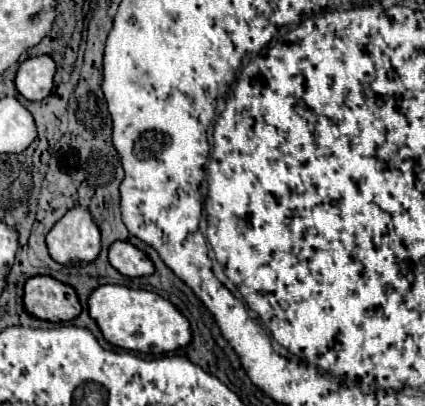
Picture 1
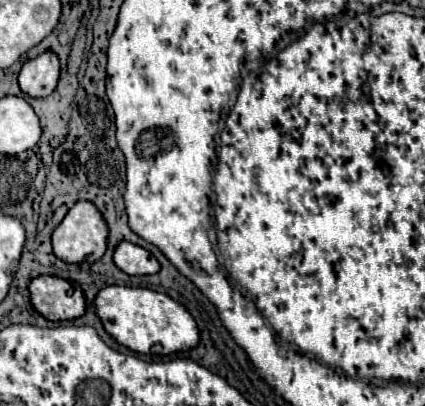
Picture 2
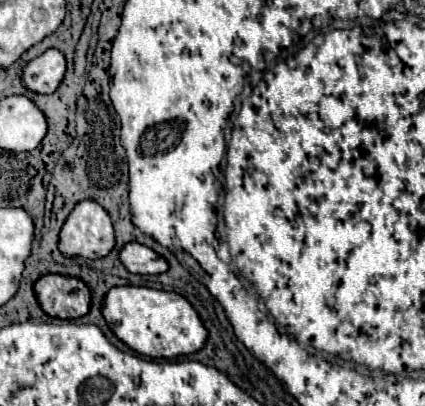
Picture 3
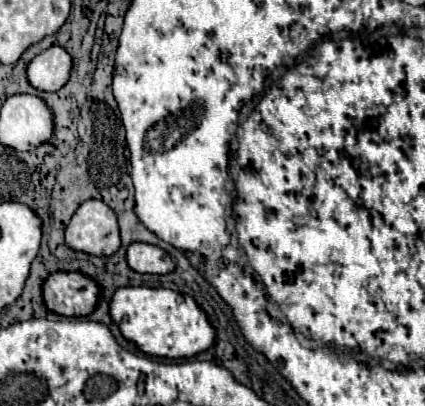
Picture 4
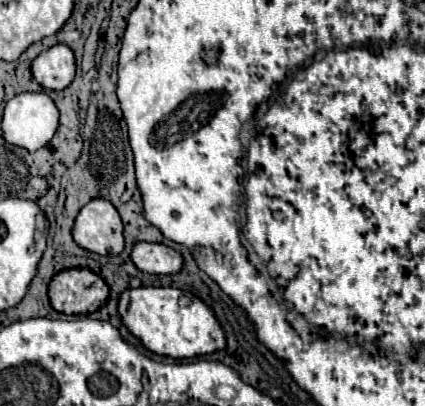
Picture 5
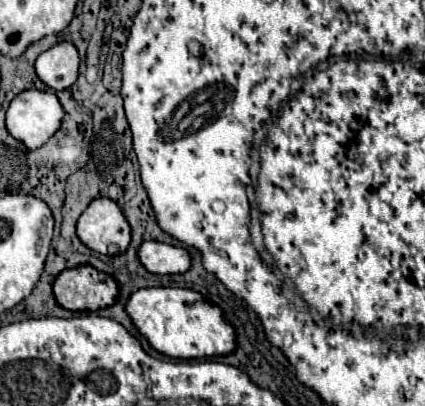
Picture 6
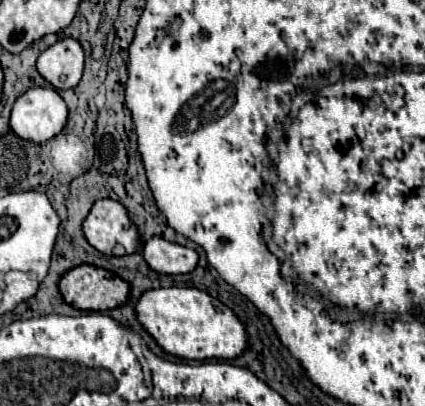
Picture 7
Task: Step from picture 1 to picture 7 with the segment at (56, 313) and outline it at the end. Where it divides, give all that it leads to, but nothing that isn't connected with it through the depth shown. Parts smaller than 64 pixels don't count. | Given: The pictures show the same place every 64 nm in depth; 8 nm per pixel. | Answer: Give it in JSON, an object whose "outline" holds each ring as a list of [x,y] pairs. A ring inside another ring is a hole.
{"outline":[[[82,264],[66,272],[60,280],[64,300],[78,310],[110,310],[126,304],[130,284],[110,270]]]}

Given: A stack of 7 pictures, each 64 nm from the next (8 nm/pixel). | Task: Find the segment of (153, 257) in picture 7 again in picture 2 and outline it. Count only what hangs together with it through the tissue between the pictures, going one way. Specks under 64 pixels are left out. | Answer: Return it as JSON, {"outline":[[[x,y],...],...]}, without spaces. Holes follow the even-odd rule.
{"outline":[[[120,242],[114,252],[114,262],[126,274],[156,274],[160,270],[160,262],[142,246],[132,242]]]}

